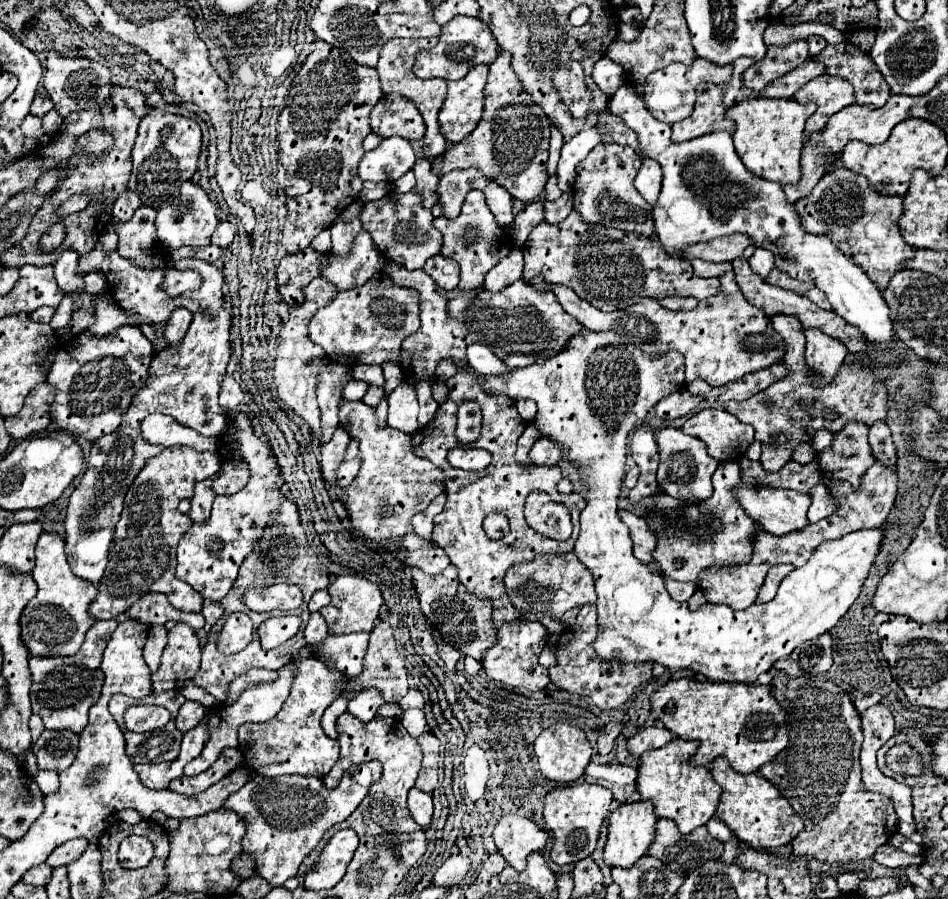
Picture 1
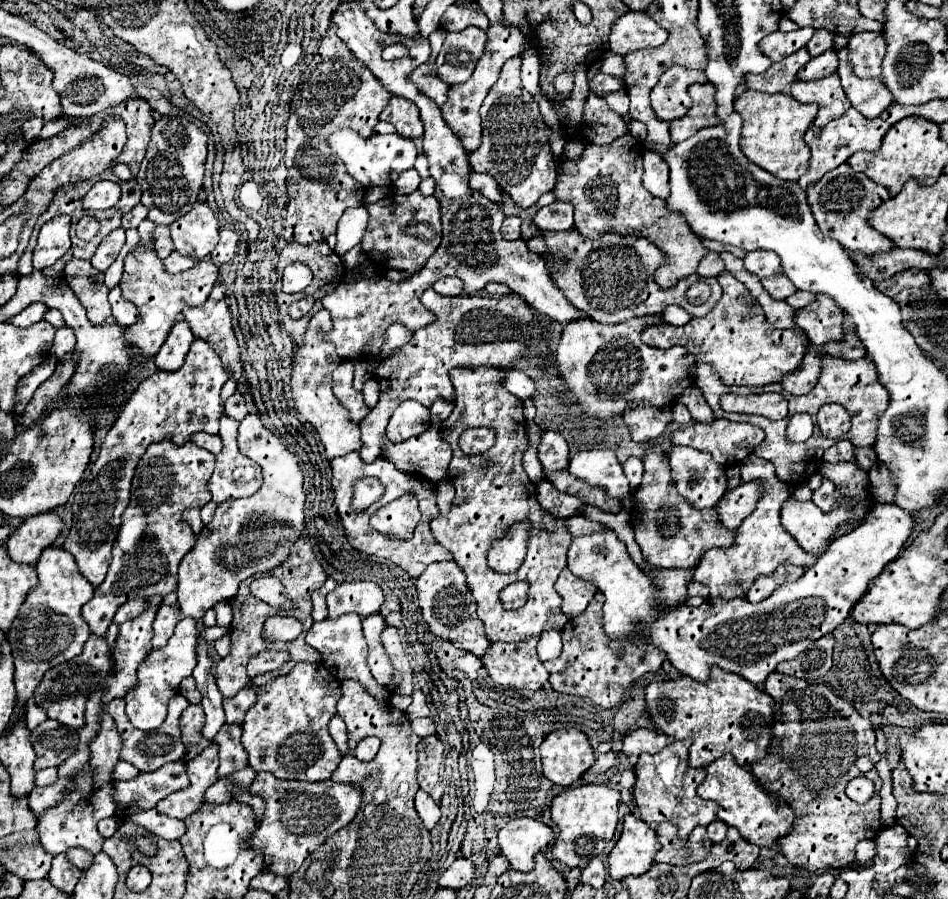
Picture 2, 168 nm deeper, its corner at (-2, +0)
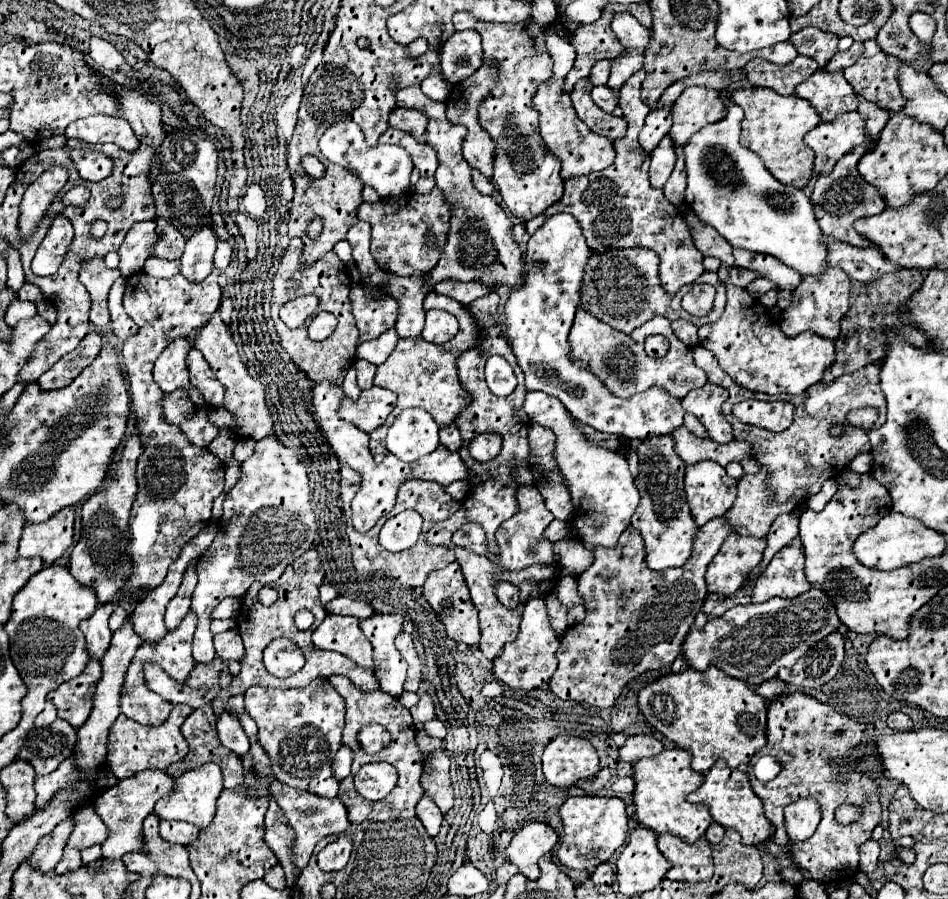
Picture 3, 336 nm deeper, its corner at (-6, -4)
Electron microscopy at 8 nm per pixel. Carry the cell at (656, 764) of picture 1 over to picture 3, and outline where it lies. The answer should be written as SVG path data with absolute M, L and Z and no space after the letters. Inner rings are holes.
M681 748L663 750L659 756L643 758L633 766L635 772L635 816L645 826L651 828L655 834L671 832L679 836L683 842L693 844L699 836L705 834L709 824L713 822L705 804L689 804L687 794L695 792L703 784L703 774L691 768L691 752Z

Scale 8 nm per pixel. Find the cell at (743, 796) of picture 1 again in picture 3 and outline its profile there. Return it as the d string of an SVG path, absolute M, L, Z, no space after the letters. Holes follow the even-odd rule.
M717 760L711 766L711 770L705 774L703 786L699 790L691 792L687 798L689 798L689 802L707 804L713 820L725 828L737 830L741 834L743 844L747 844L747 846L761 846L767 840L767 836L775 834L775 826L765 818L763 804L755 796L747 774L741 770L731 770L725 760Z

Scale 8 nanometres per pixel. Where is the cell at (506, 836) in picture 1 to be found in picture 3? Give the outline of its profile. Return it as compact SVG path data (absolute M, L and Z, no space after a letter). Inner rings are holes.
M531 822L523 826L507 846L507 860L519 868L529 880L539 878L539 858L557 844L557 832L545 822Z

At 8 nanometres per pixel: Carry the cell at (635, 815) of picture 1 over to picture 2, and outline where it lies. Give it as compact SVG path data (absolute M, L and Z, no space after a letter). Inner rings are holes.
M627 814L623 818L623 834L609 852L611 878L623 880L627 876L645 874L651 868L657 852L659 842L655 830L635 814Z

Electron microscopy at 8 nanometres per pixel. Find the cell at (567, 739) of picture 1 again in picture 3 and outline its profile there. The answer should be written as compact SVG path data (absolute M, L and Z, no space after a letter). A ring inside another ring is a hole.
M569 734L553 738L543 752L545 780L557 788L569 788L581 778L599 772L599 758L589 740Z

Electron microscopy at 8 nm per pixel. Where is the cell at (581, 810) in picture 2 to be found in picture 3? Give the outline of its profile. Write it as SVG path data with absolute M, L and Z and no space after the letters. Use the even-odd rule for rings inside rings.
M571 796L563 802L559 816L563 820L563 838L557 850L557 856L563 866L573 870L591 872L601 862L607 862L609 856L625 842L627 836L627 812L621 798L605 796Z

